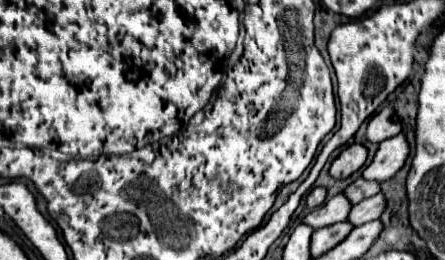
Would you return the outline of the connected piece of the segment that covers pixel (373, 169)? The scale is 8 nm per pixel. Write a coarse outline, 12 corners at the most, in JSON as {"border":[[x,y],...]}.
{"border":[[405,134],[387,138],[363,178],[385,182],[401,170]]}

